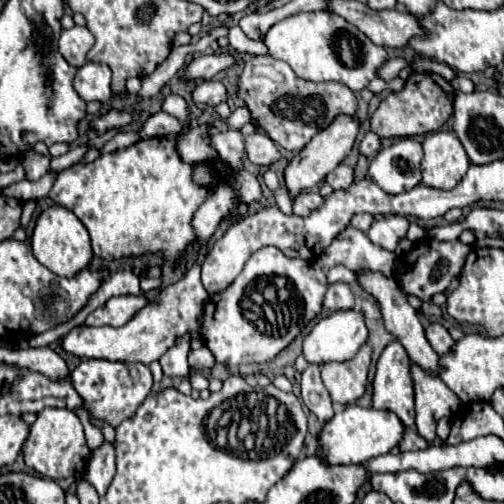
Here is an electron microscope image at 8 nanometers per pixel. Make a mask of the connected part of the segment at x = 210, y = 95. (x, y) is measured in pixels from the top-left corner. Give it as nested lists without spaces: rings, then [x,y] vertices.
[[[205,80],[205,82],[201,82],[201,84],[193,90],[193,100],[195,100],[197,104],[217,106],[217,104],[221,104],[221,102],[227,100],[227,90],[225,90],[225,86],[223,86],[219,80],[215,80],[215,82]]]

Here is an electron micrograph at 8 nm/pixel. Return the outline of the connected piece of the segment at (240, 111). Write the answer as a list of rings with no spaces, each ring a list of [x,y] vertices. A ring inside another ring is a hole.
[[[239,106],[239,108],[229,116],[227,124],[229,124],[231,128],[241,128],[241,126],[247,124],[249,120],[251,120],[251,112],[249,112],[249,108],[247,108],[247,106]]]

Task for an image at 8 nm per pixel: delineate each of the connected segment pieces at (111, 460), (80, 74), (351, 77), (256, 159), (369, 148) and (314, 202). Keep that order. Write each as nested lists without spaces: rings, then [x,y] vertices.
[[[103,444],[87,462],[83,478],[97,490],[99,496],[107,492],[115,476],[115,450],[111,444]]]
[[[87,62],[77,70],[75,90],[85,102],[91,102],[91,100],[107,102],[111,98],[109,84],[111,84],[111,72],[107,64]]]
[[[331,12],[293,14],[273,24],[263,42],[269,48],[269,56],[287,62],[299,78],[311,82],[341,82],[353,92],[367,88],[389,58],[385,48],[375,46],[361,30]]]
[[[255,132],[247,136],[245,150],[247,150],[249,160],[257,166],[273,166],[281,158],[277,144],[265,132]]]
[[[367,132],[365,138],[361,140],[361,154],[363,156],[373,156],[381,148],[381,138],[375,132]]]
[[[311,190],[311,192],[303,192],[301,196],[297,196],[293,200],[293,212],[297,216],[309,216],[313,210],[317,210],[319,206],[323,204],[323,196],[317,192],[317,190]]]

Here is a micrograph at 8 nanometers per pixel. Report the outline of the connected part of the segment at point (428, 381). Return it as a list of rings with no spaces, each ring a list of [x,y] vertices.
[[[411,364],[413,384],[415,384],[415,426],[417,434],[433,444],[437,440],[435,426],[441,416],[451,416],[461,408],[461,400],[453,396],[453,390],[447,388],[447,384],[439,376],[429,376],[423,368],[417,368],[417,364]]]

